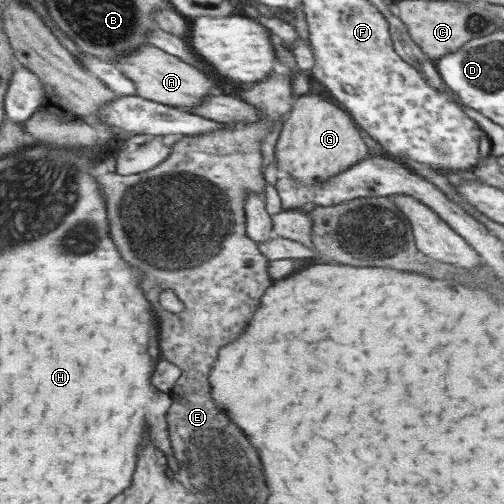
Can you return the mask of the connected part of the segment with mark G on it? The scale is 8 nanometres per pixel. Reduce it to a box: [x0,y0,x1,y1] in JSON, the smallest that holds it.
[274,93,367,186]

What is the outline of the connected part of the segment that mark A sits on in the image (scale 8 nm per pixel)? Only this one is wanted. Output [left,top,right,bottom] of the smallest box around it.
[114,45,219,107]

